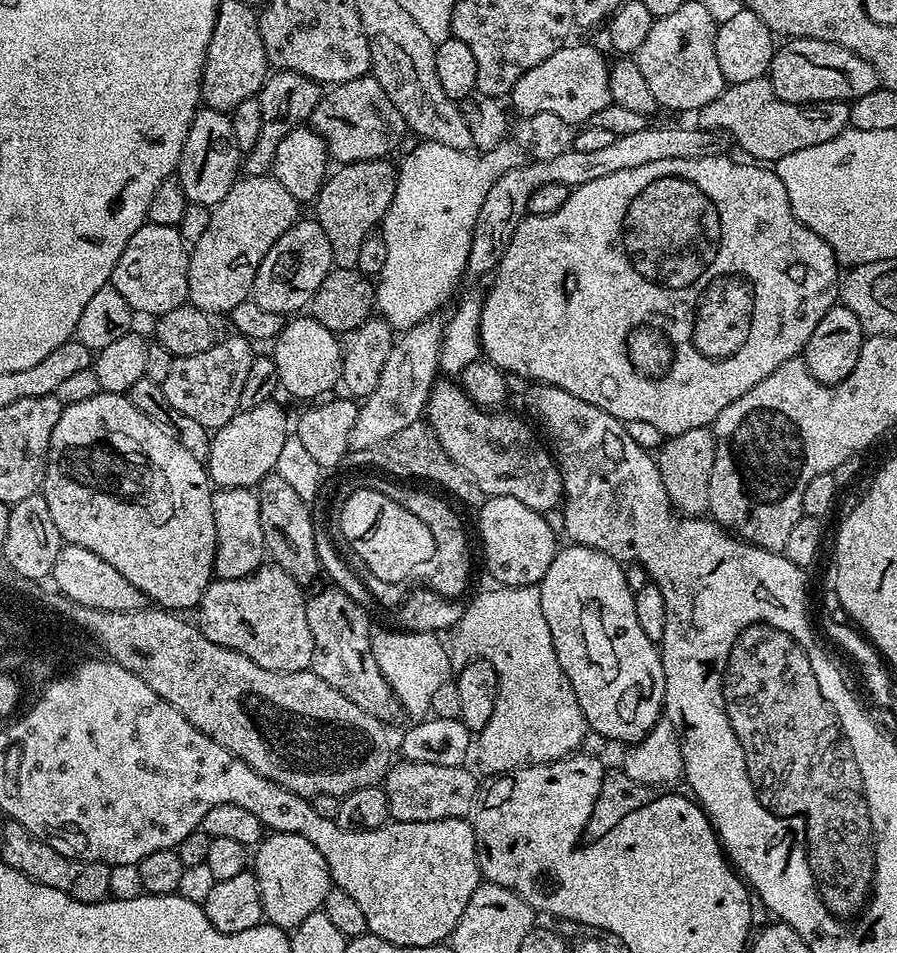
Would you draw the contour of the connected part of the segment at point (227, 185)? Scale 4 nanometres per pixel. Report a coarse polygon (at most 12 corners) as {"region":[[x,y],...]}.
{"region":[[201,107],[178,165],[188,203],[214,206],[242,153],[231,115]]}

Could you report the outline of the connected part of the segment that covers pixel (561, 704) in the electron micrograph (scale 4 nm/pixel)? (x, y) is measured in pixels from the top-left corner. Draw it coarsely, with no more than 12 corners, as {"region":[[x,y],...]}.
{"region":[[539,587],[467,601],[460,656],[496,668],[491,774],[573,755],[590,729]]}

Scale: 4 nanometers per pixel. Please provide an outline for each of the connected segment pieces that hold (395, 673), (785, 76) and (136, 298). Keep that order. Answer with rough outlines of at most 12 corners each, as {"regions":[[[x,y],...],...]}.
{"regions":[[[433,633],[373,635],[403,711],[420,720],[449,679]],[[825,40],[777,47],[766,79],[791,104],[851,102],[874,66]],[[145,222],[111,287],[149,318],[189,303],[189,245]]]}

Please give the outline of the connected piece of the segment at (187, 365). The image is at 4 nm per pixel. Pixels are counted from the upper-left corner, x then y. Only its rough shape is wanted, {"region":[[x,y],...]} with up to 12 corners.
{"region":[[231,335],[173,357],[170,406],[209,430],[239,411],[256,357]]}

